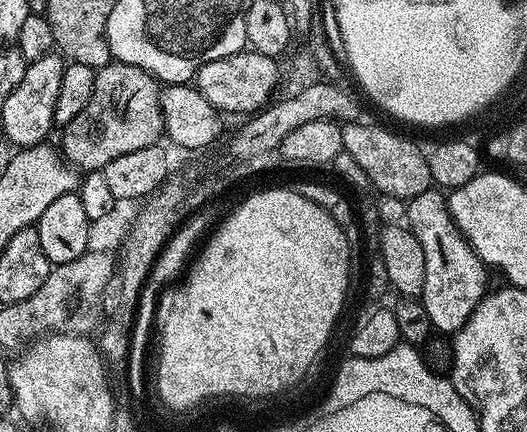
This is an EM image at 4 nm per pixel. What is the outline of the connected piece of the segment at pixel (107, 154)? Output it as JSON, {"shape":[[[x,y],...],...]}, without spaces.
{"shape":[[[113,62],[105,68],[96,69],[94,78],[94,94],[90,94],[90,102],[78,113],[69,124],[63,125],[64,148],[63,157],[77,169],[85,173],[103,170],[114,158],[122,158],[130,150],[142,150],[146,146],[157,143],[165,135],[164,110],[160,104],[162,97],[156,77],[138,66],[130,66]]]}

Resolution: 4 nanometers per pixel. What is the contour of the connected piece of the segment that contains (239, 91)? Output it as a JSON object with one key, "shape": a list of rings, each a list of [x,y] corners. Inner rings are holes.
{"shape":[[[245,50],[235,52],[226,58],[218,58],[214,62],[206,62],[206,66],[196,71],[194,86],[204,95],[206,102],[213,104],[222,114],[228,112],[255,114],[268,107],[270,101],[277,95],[276,87],[282,84],[281,78],[276,75],[276,69],[272,67],[275,58]]]}

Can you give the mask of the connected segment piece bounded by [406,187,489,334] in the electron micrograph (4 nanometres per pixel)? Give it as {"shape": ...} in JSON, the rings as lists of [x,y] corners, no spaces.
{"shape":[[[435,187],[427,188],[422,194],[407,201],[406,224],[418,238],[422,254],[426,257],[422,303],[428,315],[428,323],[437,333],[455,334],[468,321],[470,314],[486,294],[489,287],[488,276],[484,273],[486,265],[472,249],[471,242],[460,233],[460,227],[450,214],[443,191]]]}

